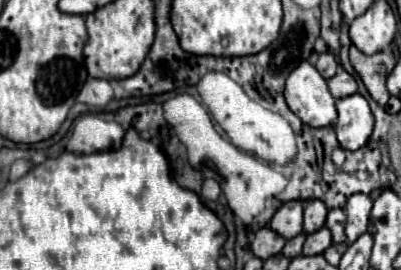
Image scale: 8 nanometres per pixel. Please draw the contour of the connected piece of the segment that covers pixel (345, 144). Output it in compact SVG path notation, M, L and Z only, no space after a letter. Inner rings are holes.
M355 93L353 97L355 99L349 99L349 101L347 99L337 101L339 119L335 123L335 133L337 133L339 145L349 151L357 151L369 141L369 137L373 133L373 123L375 123L375 117L369 109L367 99L359 93ZM339 103L351 103L351 107L339 109Z

